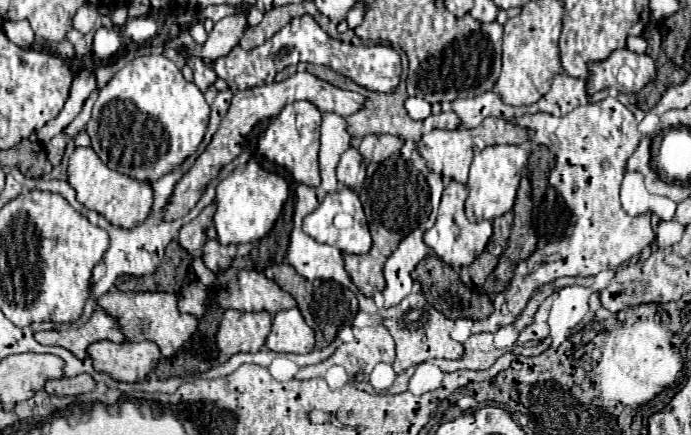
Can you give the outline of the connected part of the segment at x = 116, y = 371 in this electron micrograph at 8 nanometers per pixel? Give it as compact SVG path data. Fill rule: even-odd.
M99 340L89 346L95 370L109 374L117 382L143 382L157 366L161 350L155 342L121 342Z

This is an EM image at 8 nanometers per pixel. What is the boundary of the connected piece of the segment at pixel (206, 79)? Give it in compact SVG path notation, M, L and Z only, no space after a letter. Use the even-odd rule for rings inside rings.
M187 58L187 64L193 68L195 82L197 82L197 88L199 88L201 92L205 92L209 86L213 86L213 84L215 84L217 74L215 74L209 66L205 66L199 58Z

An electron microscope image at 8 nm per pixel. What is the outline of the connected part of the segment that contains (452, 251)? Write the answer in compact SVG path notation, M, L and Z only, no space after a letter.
M451 182L447 188L445 188L445 194L443 194L443 200L441 200L441 206L439 206L439 216L437 216L437 222L431 230L425 232L425 244L445 262L449 264L451 268L459 270L463 266L469 266L475 258L481 256L481 252L485 250L491 234L493 234L493 226L491 222L477 222L477 224L471 224L465 216L465 200L467 200L467 186L465 184L459 184L459 182Z

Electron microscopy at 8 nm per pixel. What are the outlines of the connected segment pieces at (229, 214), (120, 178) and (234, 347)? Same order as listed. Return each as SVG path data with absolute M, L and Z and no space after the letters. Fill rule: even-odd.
M249 160L245 166L237 166L229 178L221 180L217 186L217 212L215 212L215 228L221 244L245 244L255 242L267 236L279 218L283 204L289 196L287 182L263 170L255 160Z
M75 148L69 158L69 184L77 192L77 200L89 210L105 216L113 226L135 228L143 224L153 206L153 188L149 182L137 182L125 174L109 170L93 148Z
M225 310L217 332L219 362L227 362L237 352L259 352L271 330L269 312Z

